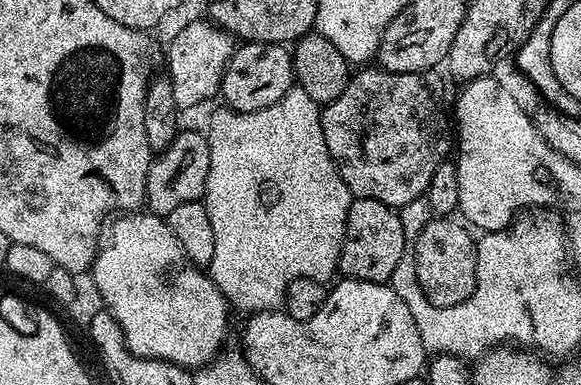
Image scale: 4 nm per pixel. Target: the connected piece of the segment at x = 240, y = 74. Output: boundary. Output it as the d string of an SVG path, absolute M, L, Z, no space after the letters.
M246 41L233 50L221 80L219 97L225 100L222 102L228 108L240 113L259 111L263 107L271 107L271 103L279 103L279 99L283 99L294 85L293 55L286 46Z

